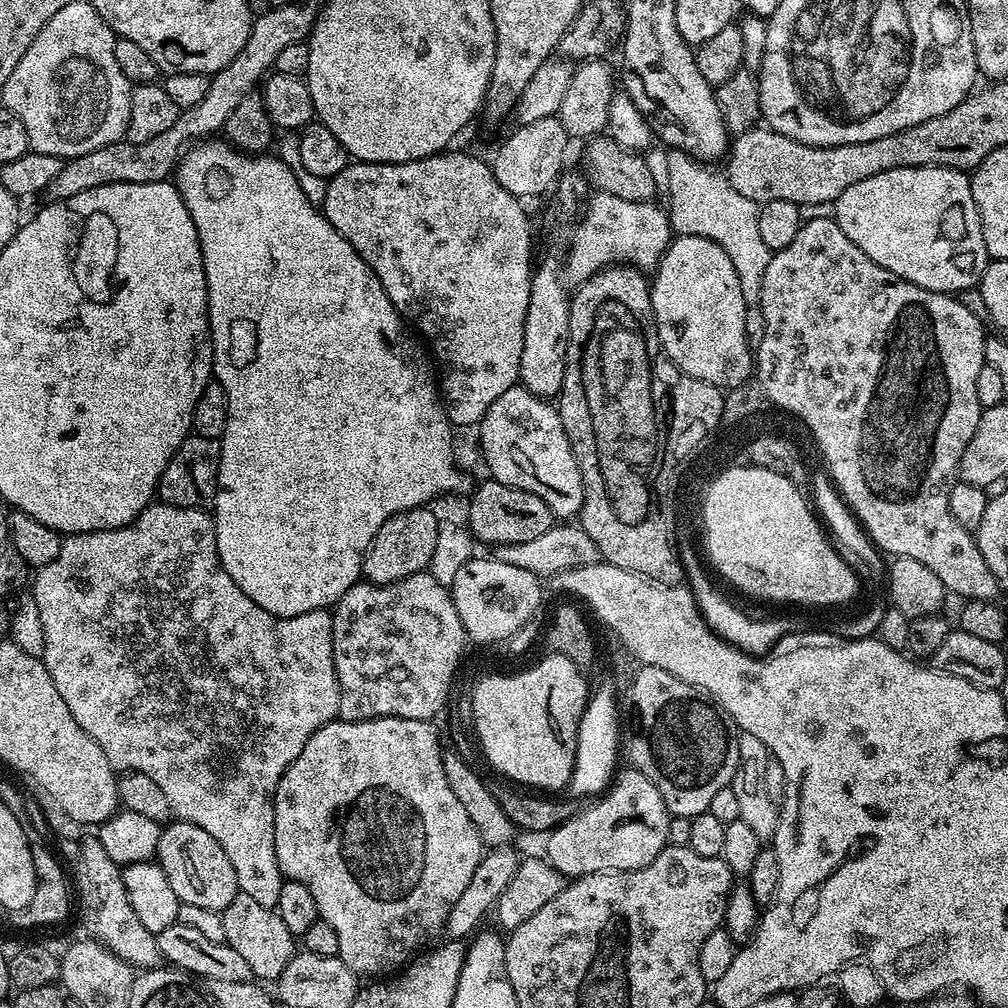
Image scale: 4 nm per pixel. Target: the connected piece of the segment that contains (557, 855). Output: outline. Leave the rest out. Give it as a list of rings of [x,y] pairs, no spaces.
[[[621,771],[611,787],[592,802],[597,804],[590,805],[585,812],[584,809],[577,811],[565,824],[547,833],[546,858],[565,878],[644,868],[654,862],[668,844],[670,813],[662,802],[662,794],[658,794],[658,786],[654,786],[646,774],[627,771]]]

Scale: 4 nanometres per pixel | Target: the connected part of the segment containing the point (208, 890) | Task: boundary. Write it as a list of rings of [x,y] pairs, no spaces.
[[[179,818],[161,827],[155,863],[159,864],[162,874],[166,874],[181,904],[203,906],[206,910],[221,913],[234,902],[240,891],[238,878],[234,878],[234,865],[230,858],[226,858],[222,846],[218,846],[202,826],[194,826]]]

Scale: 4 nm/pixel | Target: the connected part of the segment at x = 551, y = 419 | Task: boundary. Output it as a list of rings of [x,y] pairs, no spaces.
[[[518,382],[510,386],[510,390],[505,390],[498,397],[498,402],[490,406],[490,410],[486,410],[486,414],[479,422],[478,431],[480,452],[484,455],[484,464],[488,467],[487,475],[491,479],[506,486],[514,486],[518,490],[526,490],[530,494],[538,494],[538,498],[542,498],[542,502],[550,506],[553,517],[579,517],[580,508],[584,505],[584,483],[576,455],[566,438],[566,430],[562,426],[562,418],[555,403],[534,395]]]

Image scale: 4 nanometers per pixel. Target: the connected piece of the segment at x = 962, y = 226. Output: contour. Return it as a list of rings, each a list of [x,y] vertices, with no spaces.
[[[918,166],[886,170],[842,190],[835,204],[836,225],[858,250],[862,250],[862,254],[926,290],[957,294],[977,287],[990,263],[978,210],[974,206],[972,181],[961,169]]]

